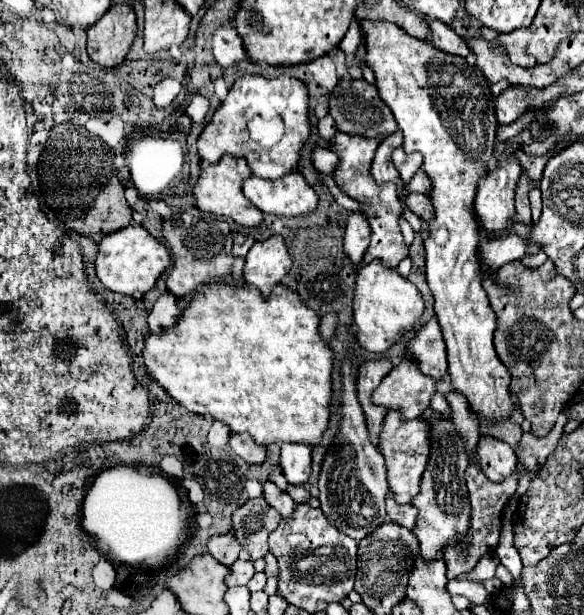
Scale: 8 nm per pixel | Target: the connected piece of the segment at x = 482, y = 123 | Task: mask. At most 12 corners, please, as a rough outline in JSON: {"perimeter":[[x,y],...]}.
{"perimeter":[[391,22],[367,64],[429,174],[427,284],[453,390],[513,412],[493,348],[475,194],[495,106],[483,72]]}

